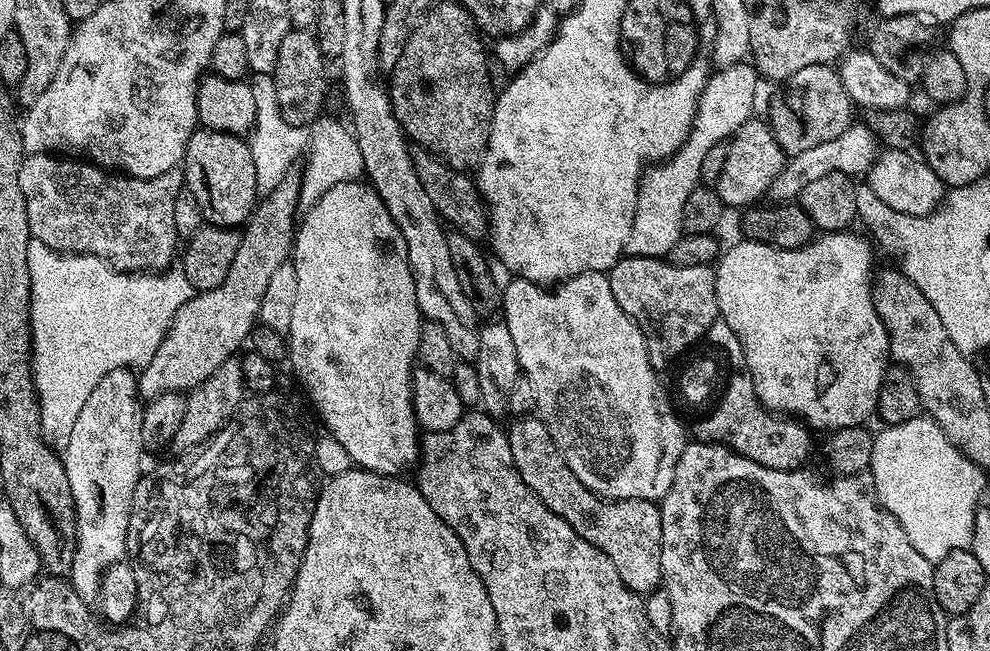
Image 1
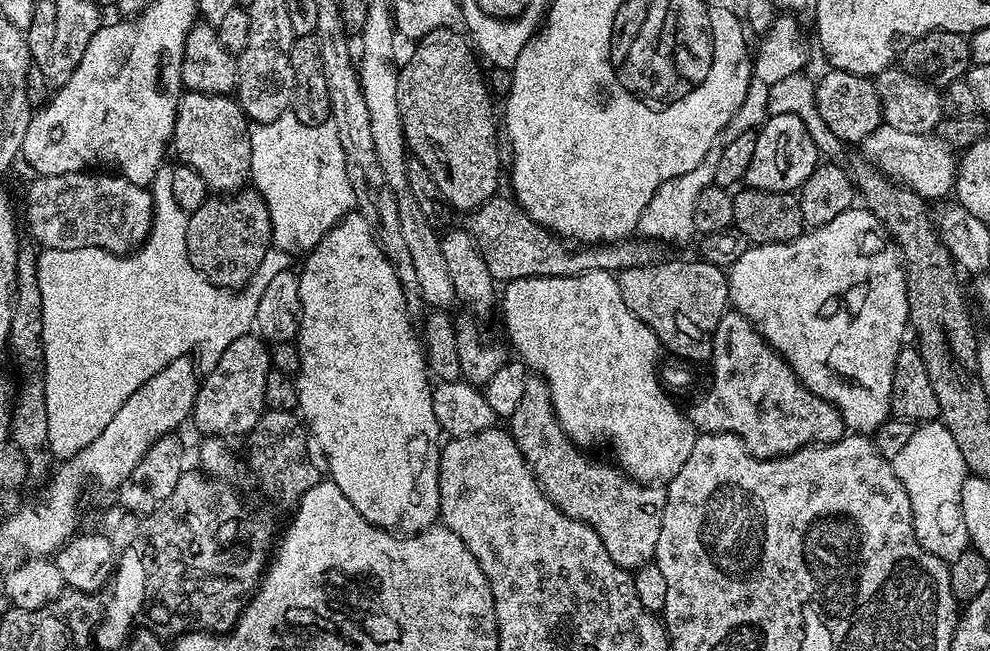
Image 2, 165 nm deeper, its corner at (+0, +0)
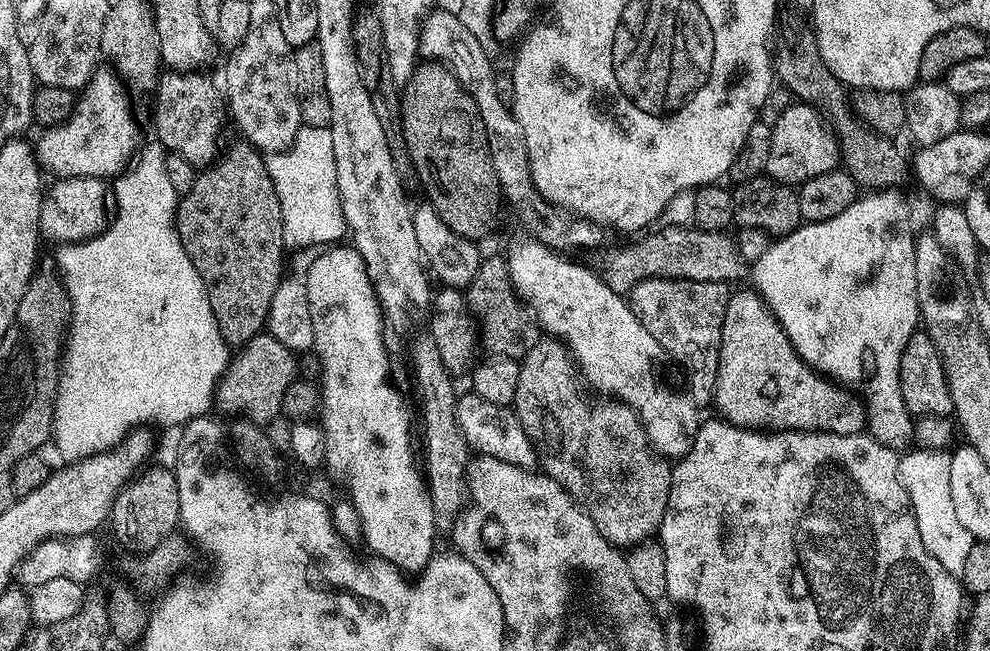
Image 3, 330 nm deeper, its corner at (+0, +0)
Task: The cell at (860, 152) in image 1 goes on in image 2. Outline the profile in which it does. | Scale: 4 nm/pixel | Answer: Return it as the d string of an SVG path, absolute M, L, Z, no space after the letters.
M881 123L879 128L860 141L858 151L863 159L889 180L899 182L932 202L947 192L949 195L956 183L957 157L953 149L935 134L902 134L902 130L894 130L894 126Z

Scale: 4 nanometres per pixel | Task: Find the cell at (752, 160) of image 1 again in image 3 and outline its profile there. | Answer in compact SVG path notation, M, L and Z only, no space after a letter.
M792 102L792 105L774 120L767 175L779 184L799 186L810 178L818 178L818 174L837 171L841 164L840 144L836 135L825 124L820 113L810 105Z

